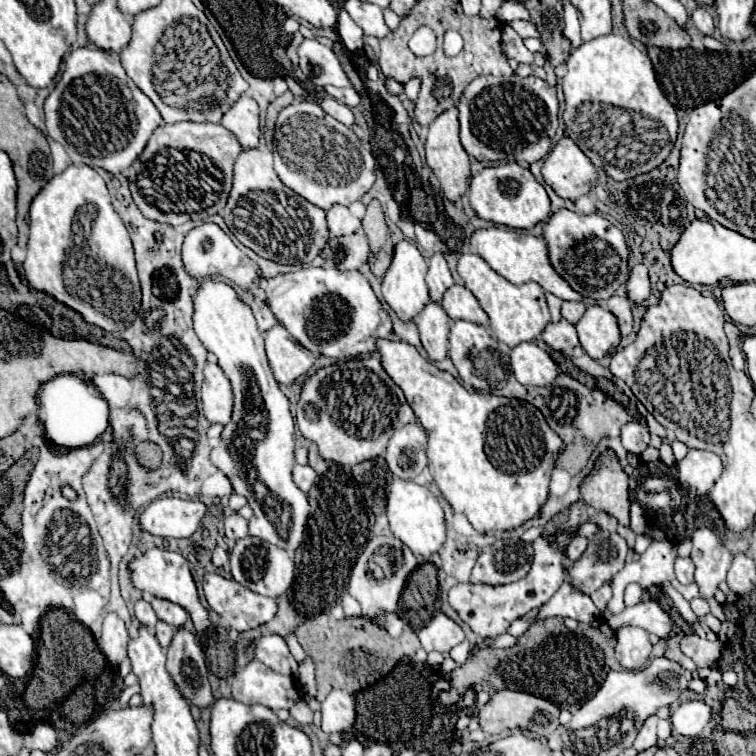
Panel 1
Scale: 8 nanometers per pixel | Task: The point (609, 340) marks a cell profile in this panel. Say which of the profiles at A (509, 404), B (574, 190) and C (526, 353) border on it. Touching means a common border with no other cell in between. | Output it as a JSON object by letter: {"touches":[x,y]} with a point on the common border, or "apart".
{"A":"apart","B":"apart","C":"apart"}

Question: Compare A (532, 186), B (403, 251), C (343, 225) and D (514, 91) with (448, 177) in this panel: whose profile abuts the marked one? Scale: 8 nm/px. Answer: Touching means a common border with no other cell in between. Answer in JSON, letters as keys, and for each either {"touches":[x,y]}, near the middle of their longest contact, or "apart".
{"A":{"touches":[467,187]},"B":"apart","C":"apart","D":{"touches":[459,134]}}

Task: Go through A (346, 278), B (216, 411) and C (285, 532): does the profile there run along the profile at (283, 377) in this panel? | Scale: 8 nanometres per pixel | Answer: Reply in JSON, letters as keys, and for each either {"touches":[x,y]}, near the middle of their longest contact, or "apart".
{"A":{"touches":[296,340]},"B":"apart","C":{"touches":[268,362]}}

